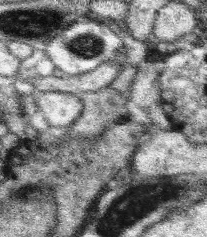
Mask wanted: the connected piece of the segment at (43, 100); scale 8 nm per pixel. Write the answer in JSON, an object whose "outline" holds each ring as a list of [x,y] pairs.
{"outline":[[[33,92],[33,97],[39,108],[38,112],[43,112],[52,132],[71,126],[83,111],[83,103],[74,93]]]}

